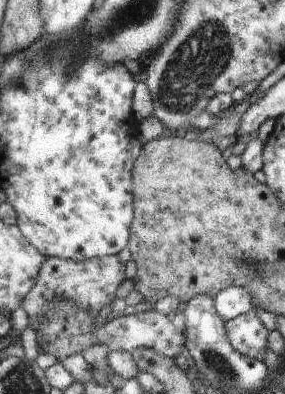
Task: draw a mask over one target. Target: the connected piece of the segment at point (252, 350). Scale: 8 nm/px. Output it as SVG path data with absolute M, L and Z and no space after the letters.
M256 309L238 315L226 323L227 338L235 350L245 357L263 361L268 351L268 331L256 319Z

